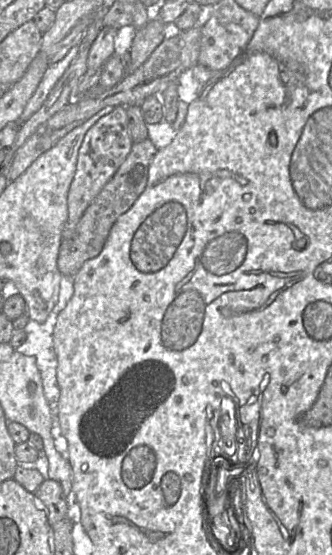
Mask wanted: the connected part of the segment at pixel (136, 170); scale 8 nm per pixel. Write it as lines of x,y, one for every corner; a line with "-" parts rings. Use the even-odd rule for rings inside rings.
149,138
132,144
125,161
84,212
73,236
69,240
62,239
57,262
61,274
73,278
86,261
100,254
117,219
127,212
144,192
149,167
157,151

